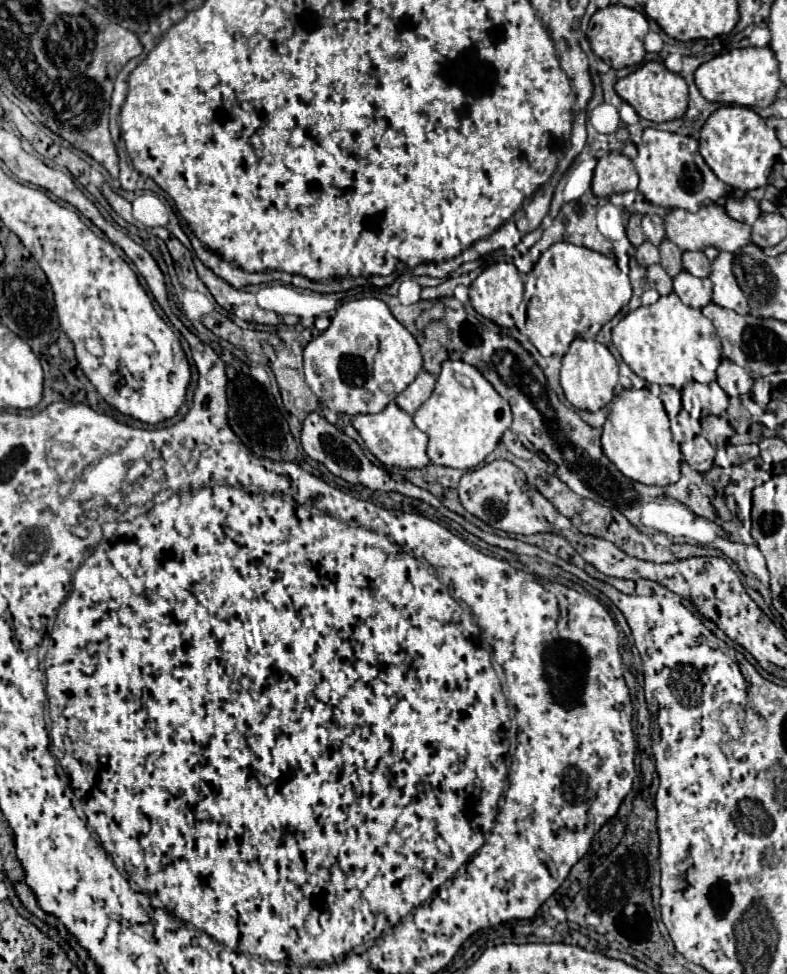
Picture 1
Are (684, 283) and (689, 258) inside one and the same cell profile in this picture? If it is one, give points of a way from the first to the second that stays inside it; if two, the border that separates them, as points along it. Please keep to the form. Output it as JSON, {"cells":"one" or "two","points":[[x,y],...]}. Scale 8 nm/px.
{"cells":"two","points":[[684,269],[687,270],[687,272],[690,272],[693,276],[698,276],[699,278],[709,277]]}

